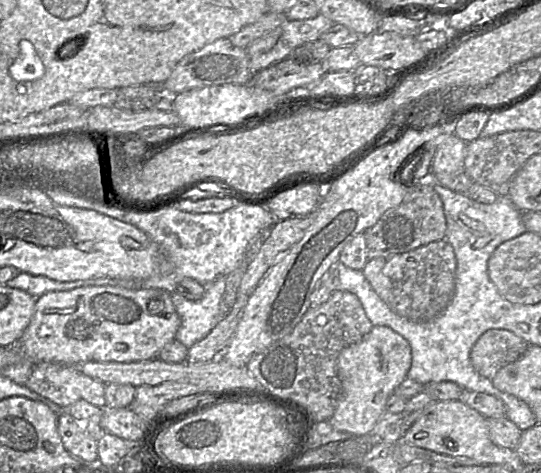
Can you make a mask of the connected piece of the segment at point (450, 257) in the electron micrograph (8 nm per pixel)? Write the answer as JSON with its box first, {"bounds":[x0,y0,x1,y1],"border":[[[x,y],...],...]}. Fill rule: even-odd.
{"bounds":[363,239,456,322],"border":[[[445,239],[414,250],[368,260],[363,271],[373,290],[397,315],[415,322],[430,321],[450,304],[455,292],[456,257]]]}

